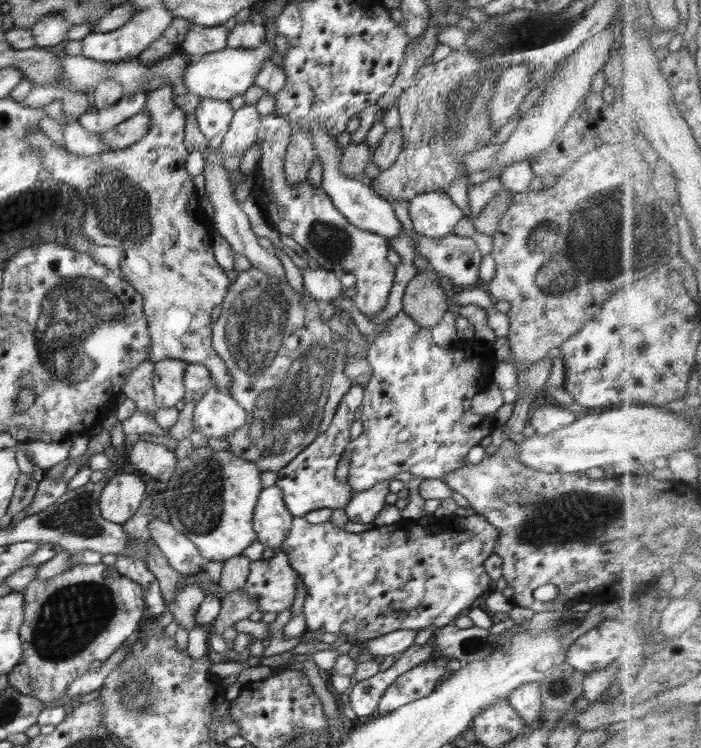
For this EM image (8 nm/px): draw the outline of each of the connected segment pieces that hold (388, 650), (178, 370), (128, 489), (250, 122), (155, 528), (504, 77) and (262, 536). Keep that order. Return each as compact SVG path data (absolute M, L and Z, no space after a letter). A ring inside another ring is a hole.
M396 630L368 640L361 645L364 658L375 659L377 656L387 657L398 655L414 645L416 630Z
M164 359L155 362L153 389L159 408L172 408L185 393L184 375L187 362Z
M116 472L102 489L99 498L101 515L110 522L124 524L136 514L149 487L137 472Z
M245 104L235 110L230 128L225 134L218 152L221 152L224 158L243 157L245 152L257 141L261 117L255 105Z
M154 517L148 523L150 538L168 559L168 564L185 574L192 576L204 568L206 560L199 553L198 547L175 526L160 517Z
M524 63L512 65L501 73L489 102L489 117L496 130L520 115L518 108L533 88L531 76L533 66Z
M272 485L260 491L253 510L253 527L258 542L266 548L281 546L291 529L292 519L281 488Z

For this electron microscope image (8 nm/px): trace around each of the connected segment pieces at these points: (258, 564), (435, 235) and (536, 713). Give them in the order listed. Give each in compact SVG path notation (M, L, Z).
M281 551L269 559L252 562L252 572L243 589L257 600L258 611L278 614L295 602L298 579L298 572L290 566L286 553Z
M444 191L426 192L409 201L409 216L414 232L432 239L444 238L463 219L458 208Z
M534 682L516 688L507 699L518 716L522 716L522 720L530 726L536 725L545 717L540 693L540 683Z

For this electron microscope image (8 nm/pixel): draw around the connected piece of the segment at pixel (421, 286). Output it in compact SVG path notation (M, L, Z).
M429 269L421 271L406 285L403 300L404 314L411 316L420 326L434 328L448 310L448 294L439 281L432 280Z

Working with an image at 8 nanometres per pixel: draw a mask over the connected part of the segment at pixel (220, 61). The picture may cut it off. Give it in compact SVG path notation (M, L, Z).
M266 40L255 49L241 49L226 47L224 50L208 53L195 58L183 72L183 81L187 92L196 94L200 98L213 98L230 101L238 94L243 95L253 85L255 76L261 70L265 60L272 60L274 46Z

